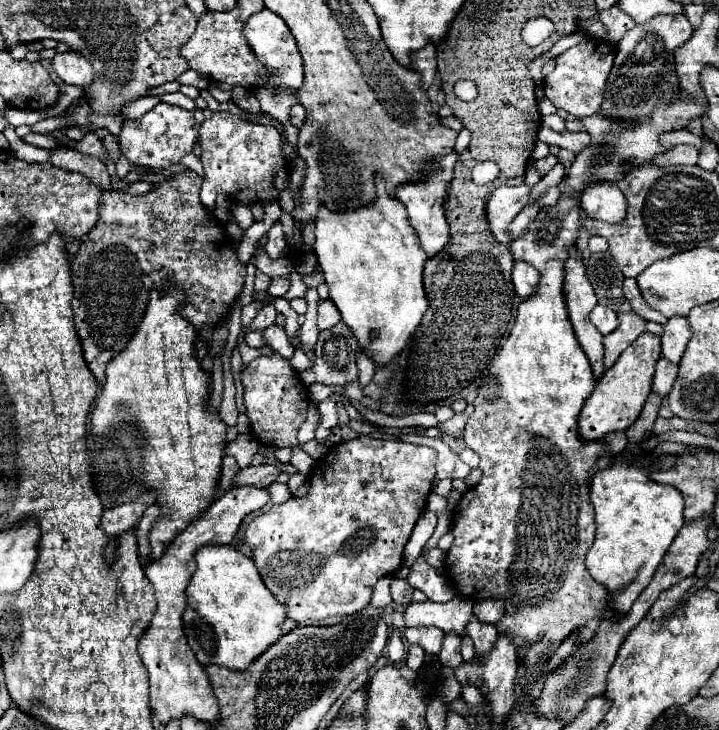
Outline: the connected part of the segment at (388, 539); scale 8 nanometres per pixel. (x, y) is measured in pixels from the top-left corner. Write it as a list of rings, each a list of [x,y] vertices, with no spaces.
[[[361,436],[351,442],[341,442],[315,462],[309,474],[311,490],[305,498],[293,496],[249,522],[245,540],[253,550],[255,566],[277,600],[289,606],[289,618],[299,624],[311,624],[329,616],[355,614],[371,602],[375,582],[381,576],[395,574],[403,564],[403,548],[427,506],[435,478],[435,460],[437,454],[433,448],[399,440]]]

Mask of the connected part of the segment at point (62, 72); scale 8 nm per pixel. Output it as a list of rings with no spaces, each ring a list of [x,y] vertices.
[[[65,52],[65,54],[57,54],[51,60],[51,66],[55,70],[55,74],[65,82],[65,84],[73,84],[73,86],[81,86],[87,88],[91,86],[91,82],[95,80],[95,72],[91,62],[87,62],[87,58],[83,58],[77,52]]]

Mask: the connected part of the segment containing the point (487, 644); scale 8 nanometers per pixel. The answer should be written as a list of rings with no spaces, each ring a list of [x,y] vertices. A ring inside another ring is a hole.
[[[471,616],[471,620],[467,622],[465,626],[465,634],[471,636],[473,644],[475,644],[475,650],[477,654],[485,654],[493,648],[499,632],[493,624],[485,624],[485,622],[479,622],[477,616]]]

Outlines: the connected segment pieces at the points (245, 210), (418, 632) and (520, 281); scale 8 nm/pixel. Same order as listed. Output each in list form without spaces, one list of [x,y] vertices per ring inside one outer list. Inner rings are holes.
[[[237,204],[234,206],[233,214],[235,219],[238,221],[241,228],[246,229],[244,225],[250,227],[254,220],[254,216],[248,206]]]
[[[421,626],[421,628],[405,628],[405,638],[409,644],[419,644],[427,654],[439,654],[443,632],[433,626]]]
[[[517,260],[515,266],[513,266],[513,286],[515,286],[515,292],[521,298],[529,298],[537,284],[539,284],[539,272],[535,268],[531,268],[527,262]]]

